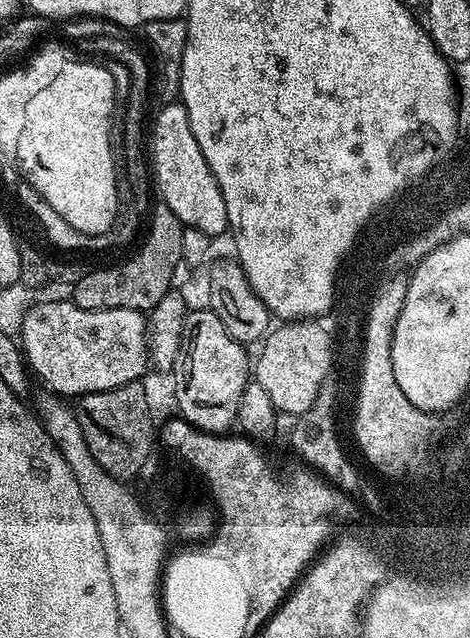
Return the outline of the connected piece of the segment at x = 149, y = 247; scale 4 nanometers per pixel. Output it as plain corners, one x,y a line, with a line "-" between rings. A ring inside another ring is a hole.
158,201
153,204
158,211
158,223
154,223
154,235
150,235
150,243
146,243
146,251
142,251
142,255
138,255
138,259
134,259
134,263
130,263
130,267
122,267
122,271
105,271
102,267
102,275
96,275
92,269
86,269
82,276
74,283
74,295
72,301
80,309
92,309
99,311
100,309
132,309
133,311
141,311
149,313
153,307
160,301
160,297
164,297
172,290
170,283
177,273
178,267
182,263
182,254
180,253
180,237
182,236
183,224
172,213
172,209
168,209
168,205

